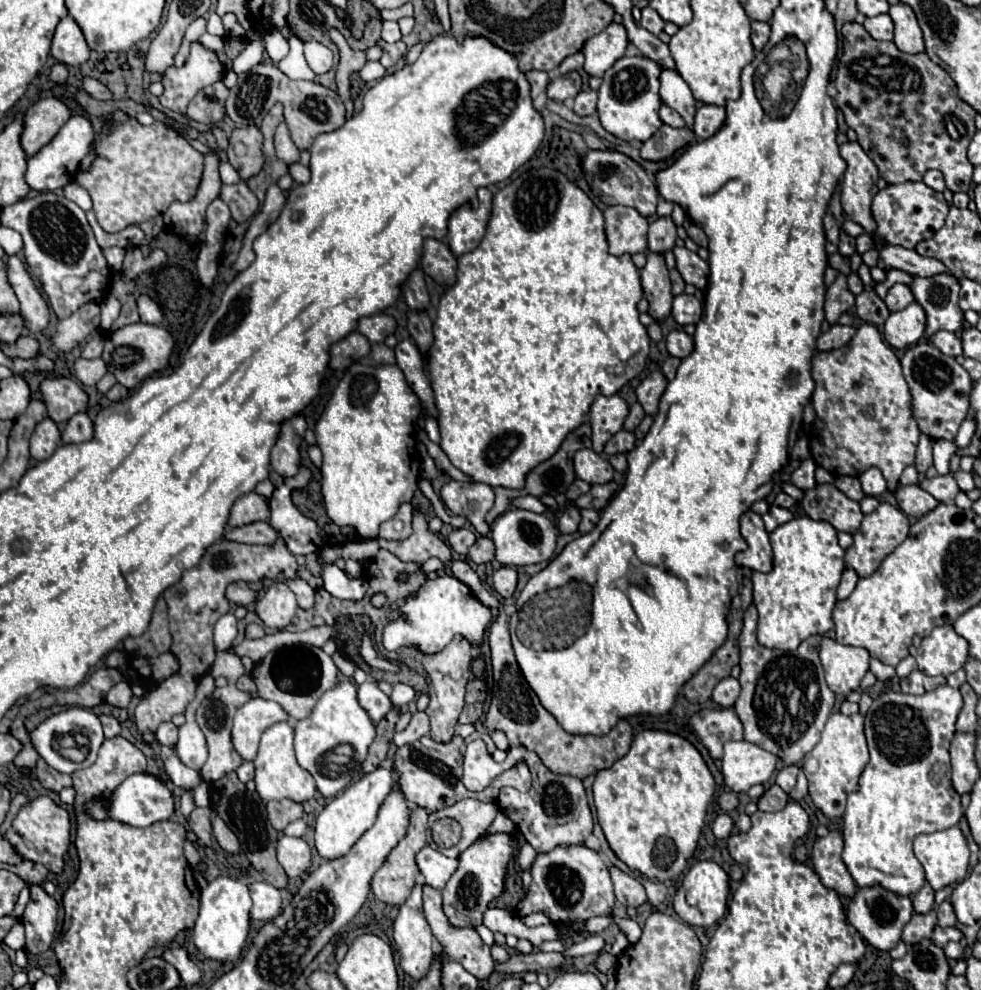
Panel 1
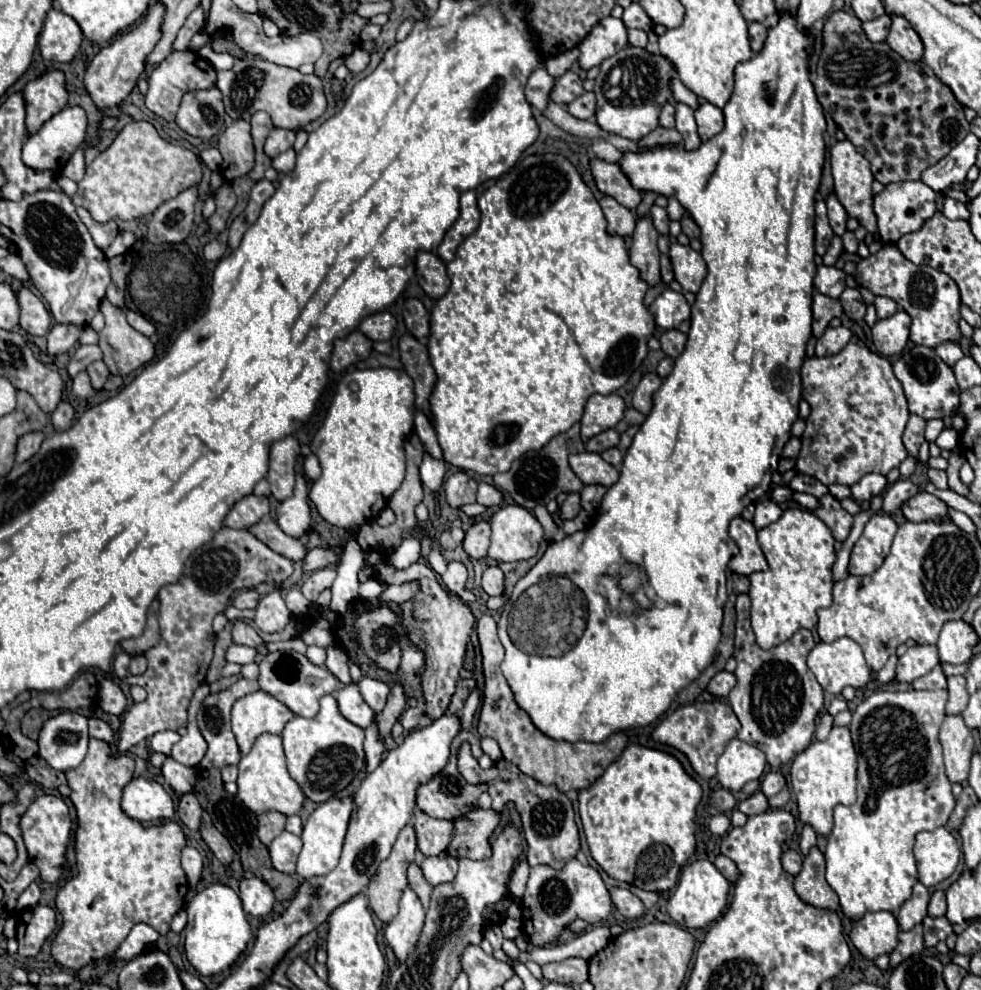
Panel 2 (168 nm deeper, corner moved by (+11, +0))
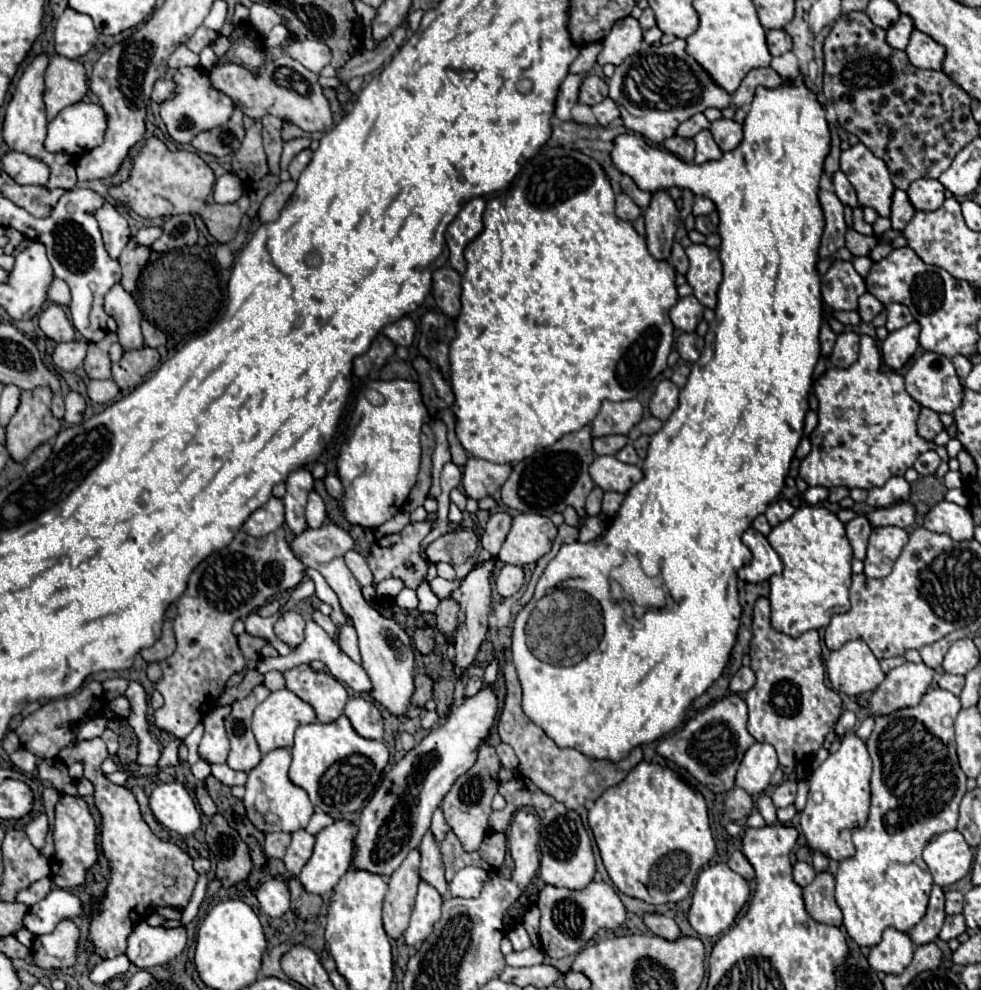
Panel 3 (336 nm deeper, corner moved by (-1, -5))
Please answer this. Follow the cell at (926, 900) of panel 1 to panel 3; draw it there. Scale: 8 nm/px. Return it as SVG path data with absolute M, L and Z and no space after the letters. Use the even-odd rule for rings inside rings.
M935 884L931 890L931 898L929 898L929 908L927 914L921 918L921 922L909 930L909 938L913 940L915 946L923 946L929 944L937 938L939 930L943 928L943 920L945 920L945 900L943 900L943 890Z

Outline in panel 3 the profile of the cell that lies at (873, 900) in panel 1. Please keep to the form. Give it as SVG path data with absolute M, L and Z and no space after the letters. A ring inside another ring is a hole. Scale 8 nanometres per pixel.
M887 928L883 932L881 944L873 946L869 952L869 966L875 972L899 974L911 964L913 952L915 952L915 946L905 932Z

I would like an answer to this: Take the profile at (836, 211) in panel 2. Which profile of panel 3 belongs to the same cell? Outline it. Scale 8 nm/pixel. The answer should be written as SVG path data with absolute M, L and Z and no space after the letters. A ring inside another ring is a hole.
M841 170L833 174L833 184L835 184L835 194L839 196L839 200L841 200L843 204L847 204L847 206L855 208L855 206L857 206L857 196L855 196L855 190L853 190L853 186L849 184L847 176L845 176Z

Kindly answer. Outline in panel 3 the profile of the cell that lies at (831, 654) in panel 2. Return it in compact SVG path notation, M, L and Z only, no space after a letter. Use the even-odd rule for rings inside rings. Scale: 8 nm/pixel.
M863 640L847 642L839 650L831 652L825 662L825 670L831 688L847 696L871 692L885 678L879 660Z

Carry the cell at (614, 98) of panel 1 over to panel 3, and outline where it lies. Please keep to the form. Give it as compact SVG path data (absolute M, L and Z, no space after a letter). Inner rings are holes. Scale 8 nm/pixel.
M675 40L667 46L651 46L647 52L637 52L619 64L609 78L609 98L619 104L625 128L643 134L653 144L663 144L667 138L675 136L675 130L683 120L689 120L697 112L705 112L707 108L743 108L751 104L757 86L779 88L783 84L783 78L773 68L755 68L743 78L735 94L727 94L711 80L711 76L707 76L707 70L685 52L685 40ZM627 74L641 74L643 84L639 84L639 90L643 92L645 102L635 104L627 96L623 84Z

